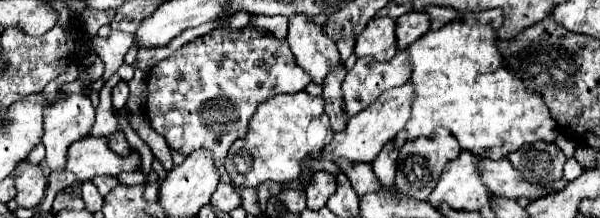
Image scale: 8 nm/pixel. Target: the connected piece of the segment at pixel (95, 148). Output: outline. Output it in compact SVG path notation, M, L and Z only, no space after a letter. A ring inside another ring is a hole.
M85 137L69 147L65 171L73 171L77 181L83 183L93 175L117 175L121 171L135 171L139 167L139 155L133 151L129 157L121 157L107 147L105 137Z

